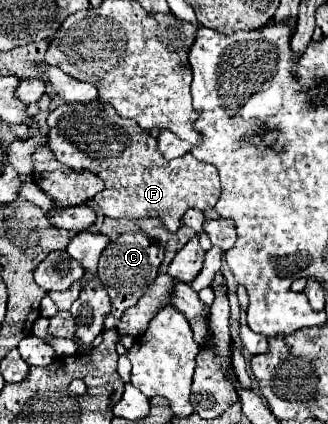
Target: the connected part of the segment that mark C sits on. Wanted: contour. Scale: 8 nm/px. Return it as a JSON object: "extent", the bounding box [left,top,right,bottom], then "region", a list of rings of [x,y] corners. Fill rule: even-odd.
{"extent":[99,232,161,328],"region":[[[145,232],[123,234],[117,240],[109,242],[109,246],[103,250],[99,258],[99,278],[105,282],[107,294],[113,304],[111,314],[105,318],[105,328],[117,328],[121,314],[129,306],[135,306],[141,294],[145,294],[145,290],[153,284],[153,280],[157,278],[159,266],[161,266],[161,244]]]}

